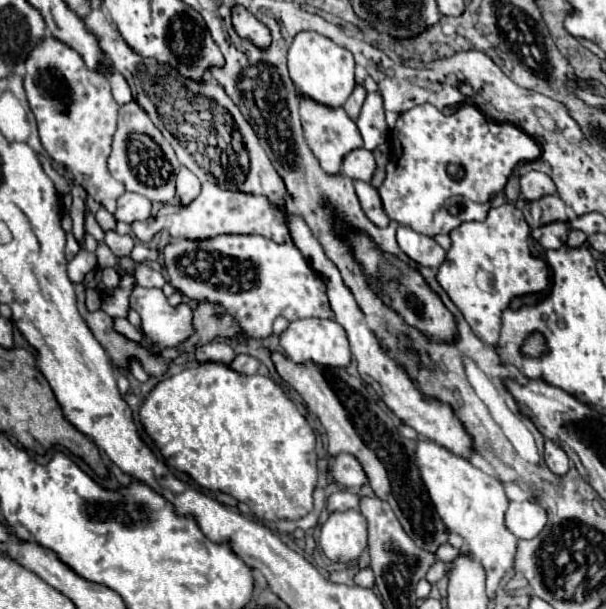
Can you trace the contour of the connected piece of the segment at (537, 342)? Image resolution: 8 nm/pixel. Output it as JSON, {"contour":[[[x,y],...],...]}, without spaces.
{"contour":[[[532,332],[532,336],[526,336],[524,344],[520,346],[520,352],[524,352],[524,356],[532,356],[532,358],[542,356],[544,352],[548,352],[544,336],[540,336],[540,332]]]}

